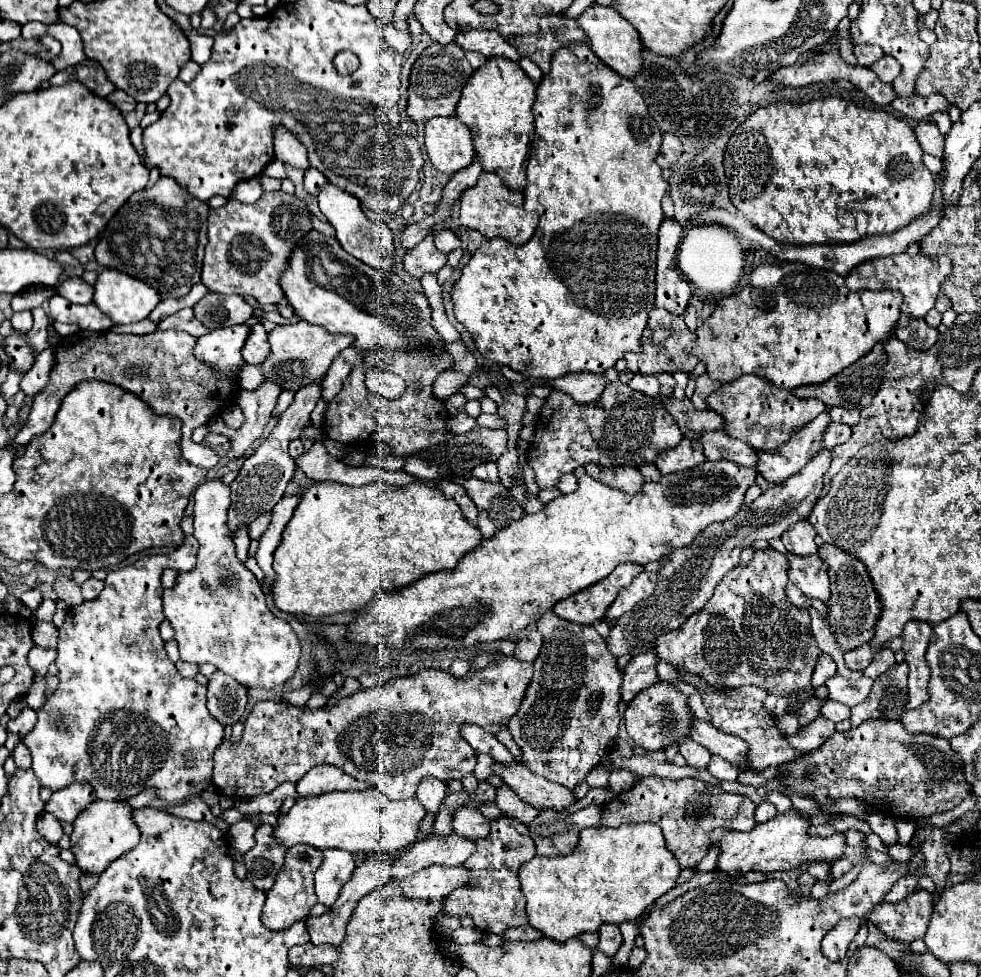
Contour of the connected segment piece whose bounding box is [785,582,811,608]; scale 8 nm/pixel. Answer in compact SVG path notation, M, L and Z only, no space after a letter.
M793 582L787 584L785 592L787 592L789 600L791 600L795 606L799 606L799 608L811 608L811 600L809 600L809 598L807 598L807 596L805 596Z

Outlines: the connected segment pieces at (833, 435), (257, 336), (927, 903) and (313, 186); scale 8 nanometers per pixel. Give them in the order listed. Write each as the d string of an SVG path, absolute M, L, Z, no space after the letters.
M829 424L825 430L825 440L823 440L823 448L831 450L837 444L843 444L851 438L851 428L847 424Z
M261 322L251 326L251 332L245 340L243 346L243 358L249 364L261 364L269 354L269 340L267 340L267 330L263 328Z
M917 890L901 902L883 902L875 906L875 910L869 914L869 920L873 920L879 926L879 930L883 930L889 938L913 942L925 936L931 912L933 894L927 890Z
M309 168L309 170L305 172L303 182L305 182L307 194L311 194L311 196L317 196L317 192L321 192L321 188L327 184L325 176L323 176L319 170L315 170L315 168Z

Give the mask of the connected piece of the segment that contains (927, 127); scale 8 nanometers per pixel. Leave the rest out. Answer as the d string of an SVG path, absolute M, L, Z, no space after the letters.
M931 120L919 122L915 128L915 134L917 134L917 140L919 140L923 152L941 158L941 152L945 146L945 136L939 132L937 124L933 124Z

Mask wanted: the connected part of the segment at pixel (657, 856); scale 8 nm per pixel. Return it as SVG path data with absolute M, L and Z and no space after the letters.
M621 824L619 828L585 828L573 854L559 858L535 856L519 870L527 898L529 924L547 938L563 942L581 932L597 932L603 922L631 922L643 910L677 886L681 864L665 848L657 824Z

